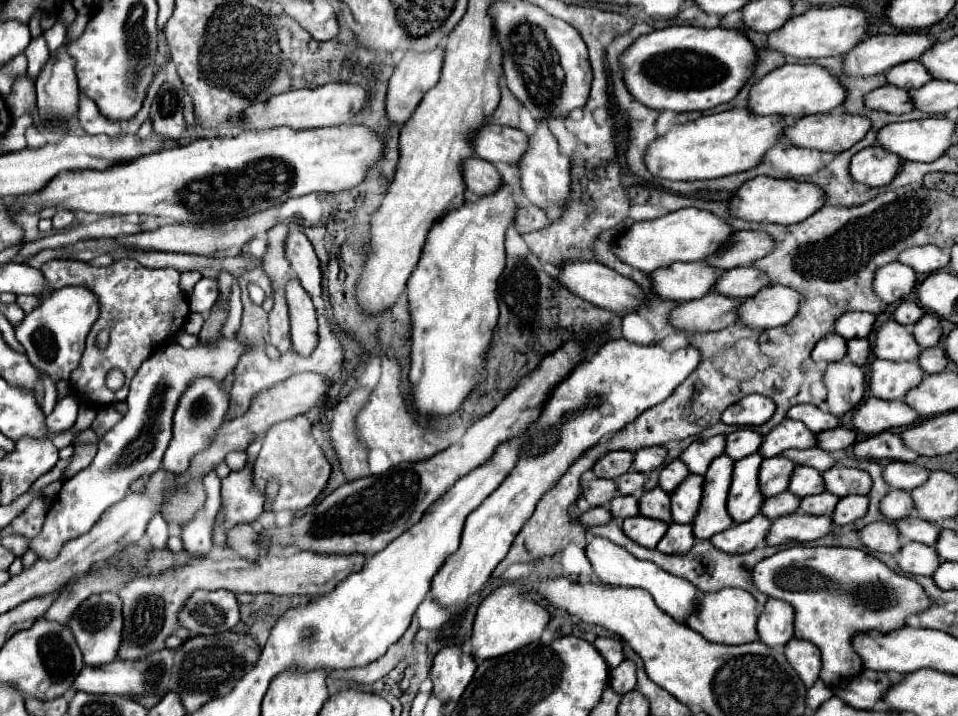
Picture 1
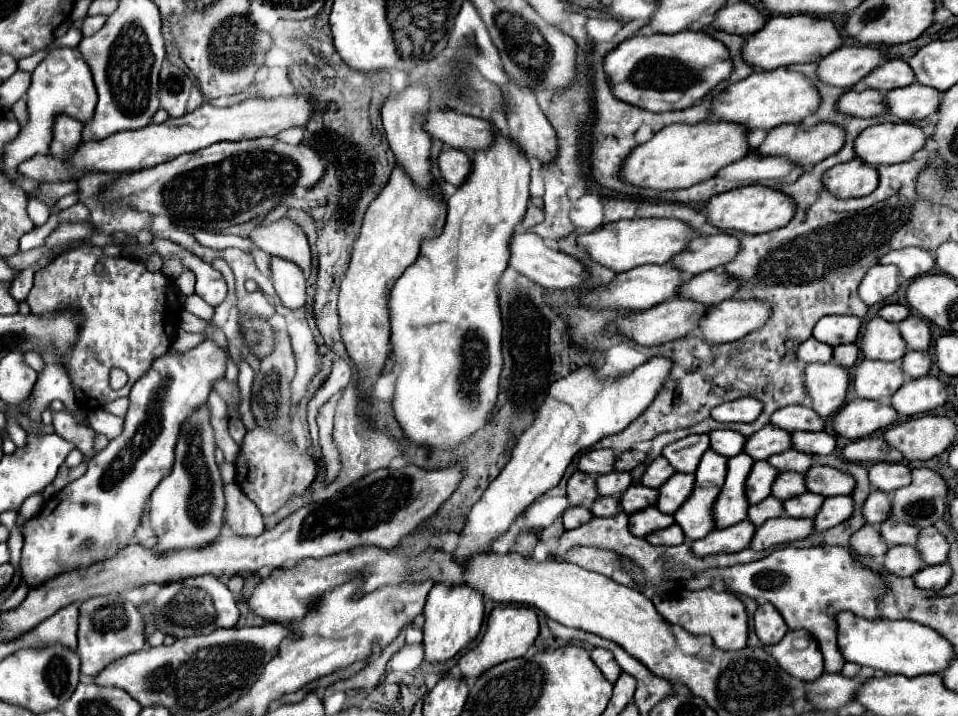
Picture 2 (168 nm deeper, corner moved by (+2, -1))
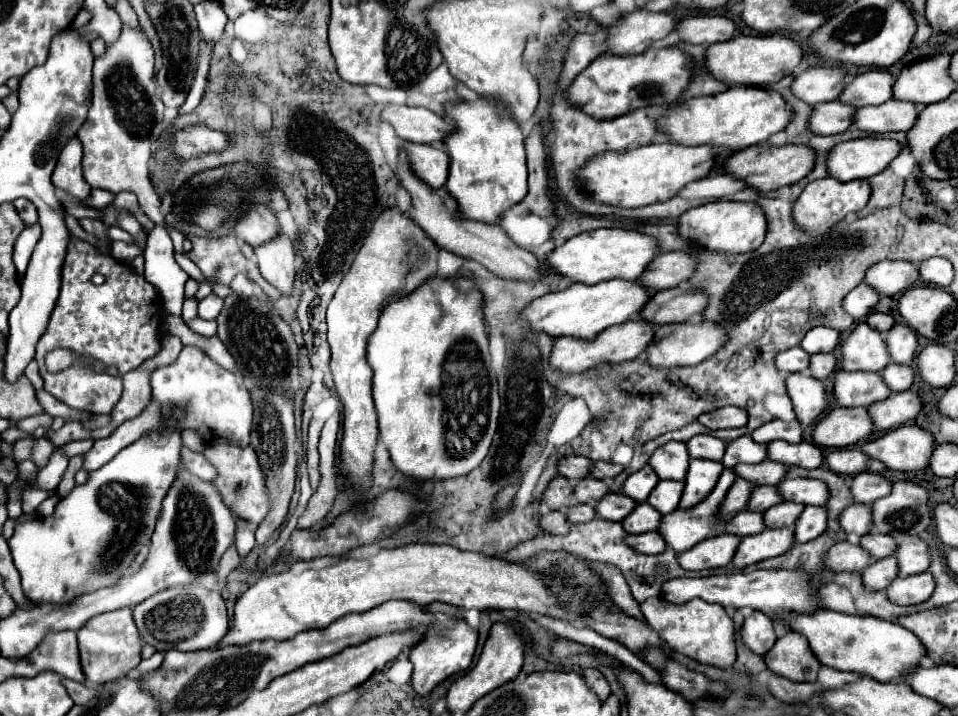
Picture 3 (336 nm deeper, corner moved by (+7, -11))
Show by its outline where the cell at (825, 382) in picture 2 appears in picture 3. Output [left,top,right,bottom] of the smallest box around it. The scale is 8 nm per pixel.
[787,374,827,426]

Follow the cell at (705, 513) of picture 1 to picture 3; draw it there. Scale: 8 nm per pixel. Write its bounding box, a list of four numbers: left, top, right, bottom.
[679,460,723,510]

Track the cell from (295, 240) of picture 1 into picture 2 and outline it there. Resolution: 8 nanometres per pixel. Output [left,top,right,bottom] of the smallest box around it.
[250,218,310,268]

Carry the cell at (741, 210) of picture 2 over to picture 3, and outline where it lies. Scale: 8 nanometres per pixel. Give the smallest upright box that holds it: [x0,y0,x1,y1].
[679,202,767,254]

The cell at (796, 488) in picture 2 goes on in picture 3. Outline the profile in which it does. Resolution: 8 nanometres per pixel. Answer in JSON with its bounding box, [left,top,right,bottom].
[749,486,783,512]

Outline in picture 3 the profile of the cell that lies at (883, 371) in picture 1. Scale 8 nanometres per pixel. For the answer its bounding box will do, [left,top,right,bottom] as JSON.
[835,372,891,406]

